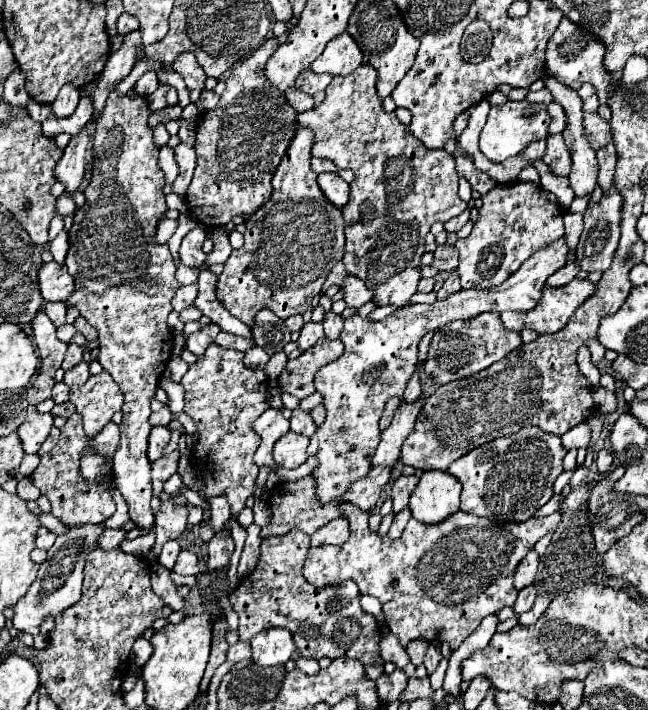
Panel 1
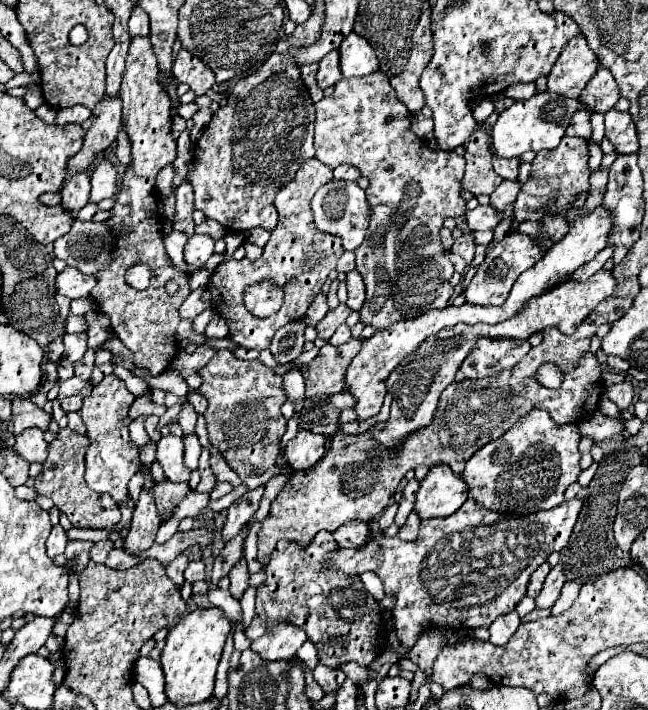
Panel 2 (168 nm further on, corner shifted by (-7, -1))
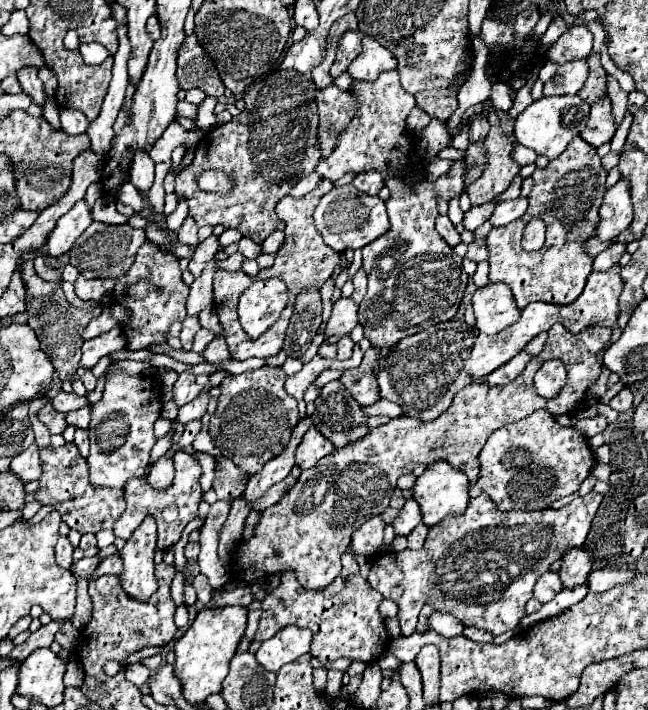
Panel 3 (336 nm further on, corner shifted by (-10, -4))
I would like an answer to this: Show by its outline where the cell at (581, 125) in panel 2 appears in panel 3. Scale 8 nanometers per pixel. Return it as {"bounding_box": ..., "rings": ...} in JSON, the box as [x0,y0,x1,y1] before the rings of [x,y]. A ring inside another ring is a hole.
{"bounding_box":[580,96,616,148],"rings":[[[606,96],[606,98],[600,98],[596,104],[592,104],[588,126],[586,126],[584,134],[580,134],[580,136],[588,144],[598,148],[598,146],[610,142],[614,132],[616,132],[616,120],[612,116],[612,102]]]}

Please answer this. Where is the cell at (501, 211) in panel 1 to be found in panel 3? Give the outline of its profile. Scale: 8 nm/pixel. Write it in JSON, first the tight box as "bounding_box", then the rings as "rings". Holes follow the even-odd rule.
{"bounding_box":[472,284,520,334],"rings":[[[488,284],[478,288],[472,296],[472,306],[476,314],[476,326],[484,334],[498,334],[512,326],[520,318],[520,310],[512,298],[512,292],[504,284]]]}

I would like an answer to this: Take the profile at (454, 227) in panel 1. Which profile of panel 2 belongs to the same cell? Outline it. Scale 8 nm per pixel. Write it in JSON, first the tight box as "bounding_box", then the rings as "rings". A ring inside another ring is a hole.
{"bounding_box":[463,205,499,233],"rings":[[[479,205],[477,209],[467,211],[463,227],[467,229],[467,233],[473,231],[485,231],[485,229],[495,229],[499,223],[497,219],[497,211],[491,205]]]}

